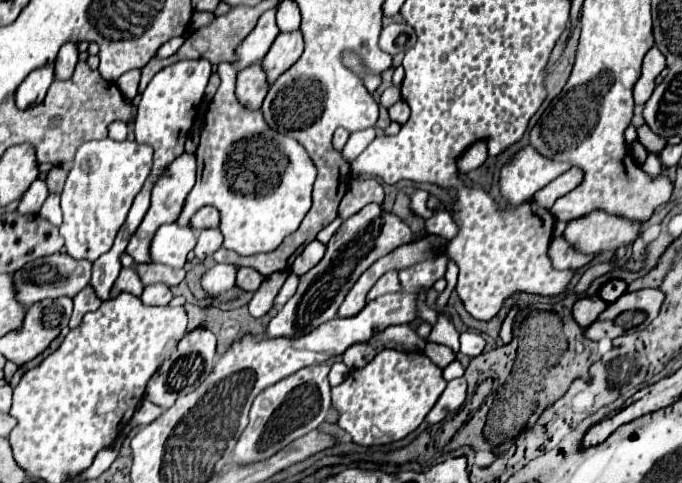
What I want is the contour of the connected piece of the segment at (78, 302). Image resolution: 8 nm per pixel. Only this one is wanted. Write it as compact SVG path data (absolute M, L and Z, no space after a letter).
M84 288L80 290L76 296L74 296L74 312L72 312L72 318L70 318L70 328L76 328L84 314L88 312L94 312L100 308L100 300L96 300L96 294L92 292L92 288Z

